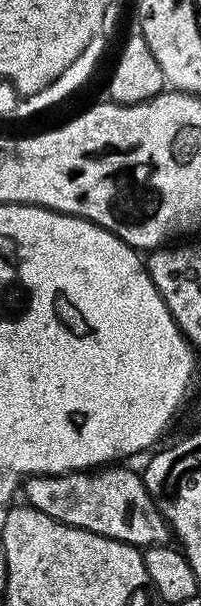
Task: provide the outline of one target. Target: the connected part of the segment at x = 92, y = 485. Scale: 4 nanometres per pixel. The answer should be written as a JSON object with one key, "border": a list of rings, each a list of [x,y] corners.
{"border":[[[104,467],[96,472],[47,473],[27,478],[22,485],[23,500],[58,523],[85,529],[127,545],[169,544],[168,523],[144,486],[143,476],[137,470],[135,473],[132,469],[112,468],[116,467]]]}

